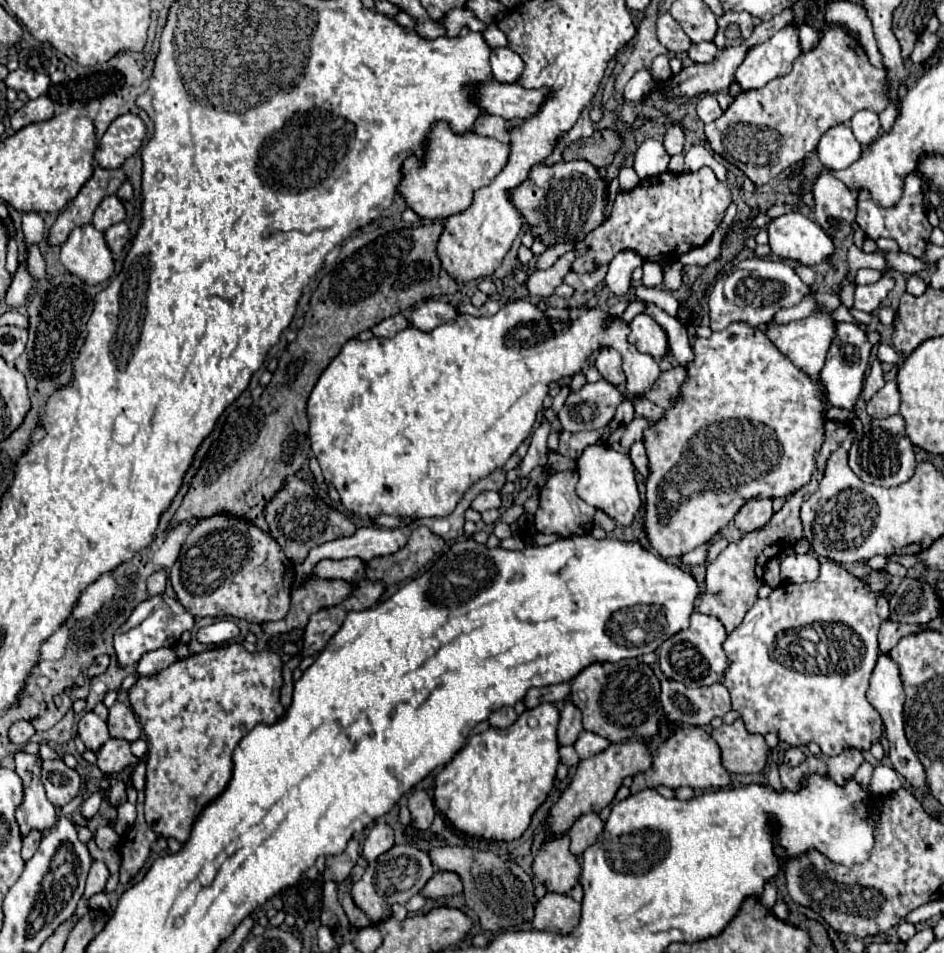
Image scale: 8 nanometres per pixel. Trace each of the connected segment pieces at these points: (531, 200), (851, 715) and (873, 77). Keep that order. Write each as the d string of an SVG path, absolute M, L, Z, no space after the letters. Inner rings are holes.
M572 160L554 166L534 166L534 170L530 170L530 178L518 188L510 190L510 200L518 206L524 220L530 224L530 232L536 240L546 244L560 244L584 240L586 234L604 222L602 188L606 206L606 184L598 176L598 170L590 162Z
M832 560L822 562L820 566L820 576L814 582L804 582L804 584L784 584L772 590L772 594L766 600L758 600L748 612L746 618L742 622L742 626L738 626L738 630L734 630L726 642L724 642L724 652L730 660L730 666L724 674L724 686L730 690L732 702L734 702L734 712L740 714L740 718L746 724L748 732L754 734L768 734L768 732L776 732L778 738L790 746L806 746L808 742L816 742L822 750L822 754L830 756L830 754L840 754L844 748L858 748L858 750L868 750L870 744L874 740L878 740L882 736L882 718L876 712L876 708L866 700L866 690L868 690L868 678L876 666L876 658L878 658L878 628L880 624L888 618L888 598L886 596L878 596L872 594L864 588L864 582L858 580L856 576L848 574L844 568L840 568L838 564L834 564Z
M830 26L812 52L794 60L790 74L758 90L740 92L718 120L706 124L706 138L716 154L738 166L754 184L766 184L814 152L828 128L850 120L858 110L880 114L888 106L884 82L886 72L868 62L862 46L842 26Z

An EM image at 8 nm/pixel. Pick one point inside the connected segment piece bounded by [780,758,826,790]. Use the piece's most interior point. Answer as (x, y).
(791, 776)

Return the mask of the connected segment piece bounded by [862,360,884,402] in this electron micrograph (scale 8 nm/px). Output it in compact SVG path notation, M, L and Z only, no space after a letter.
M874 360L872 368L870 368L870 376L866 378L864 390L862 390L862 398L868 402L880 388L884 386L884 372L882 372L882 362Z

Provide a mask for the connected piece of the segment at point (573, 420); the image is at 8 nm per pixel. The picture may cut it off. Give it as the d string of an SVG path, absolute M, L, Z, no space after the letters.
M606 380L584 384L578 392L572 392L558 414L558 420L568 432L598 430L604 428L624 400L620 390Z

